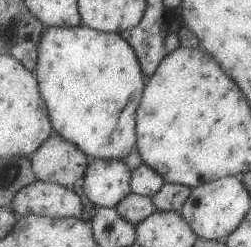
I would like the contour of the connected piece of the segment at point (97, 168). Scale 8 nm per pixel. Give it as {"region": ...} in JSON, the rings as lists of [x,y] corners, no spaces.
{"region":[[[91,159],[83,175],[83,193],[97,208],[114,208],[131,191],[131,169],[119,159]]]}

